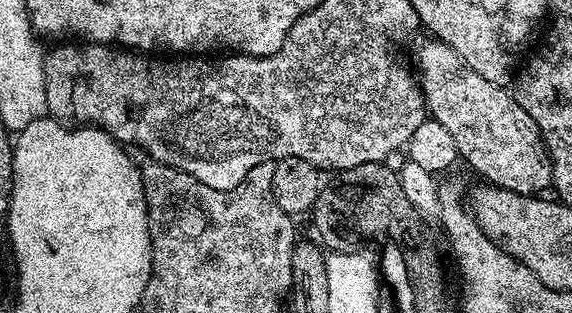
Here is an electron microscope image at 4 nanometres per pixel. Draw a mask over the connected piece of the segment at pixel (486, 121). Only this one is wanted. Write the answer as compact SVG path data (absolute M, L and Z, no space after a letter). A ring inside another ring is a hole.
M430 37L427 43L418 47L418 71L416 79L422 89L422 97L426 100L426 110L429 118L440 121L452 138L456 140L456 149L461 162L467 163L478 175L483 175L483 180L495 187L503 187L514 191L517 195L538 195L545 187L551 186L554 177L554 168L550 166L550 156L538 126L520 109L513 94L503 84L484 81L476 69L469 67L447 43Z

